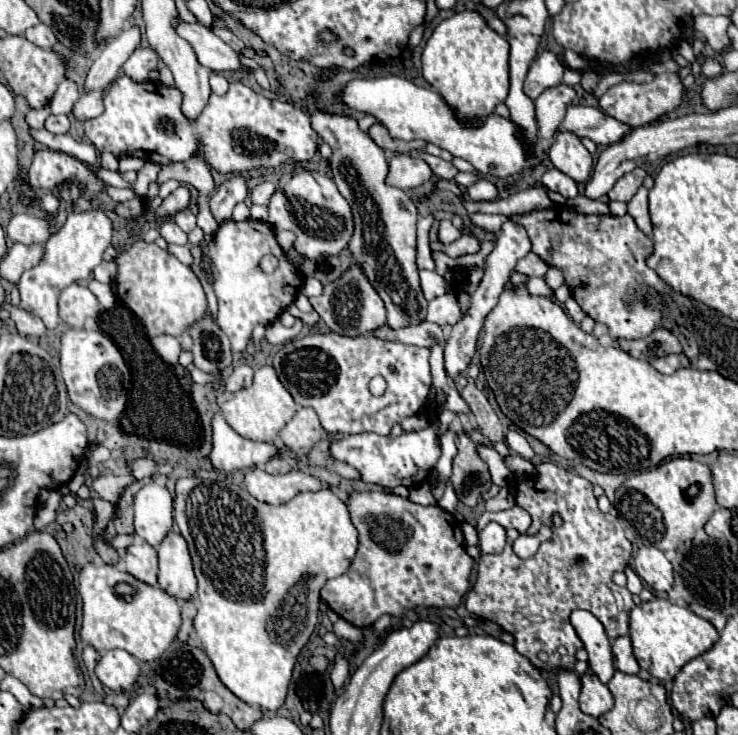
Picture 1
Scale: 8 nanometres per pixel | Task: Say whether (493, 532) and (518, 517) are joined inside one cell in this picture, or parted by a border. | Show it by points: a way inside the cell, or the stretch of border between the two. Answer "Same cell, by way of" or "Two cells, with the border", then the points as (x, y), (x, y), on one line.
Two cells, with the border (478, 530), (483, 529), (483, 527), (485, 527), (485, 525), (491, 521), (498, 522), (498, 524), (501, 524), (505, 529)

